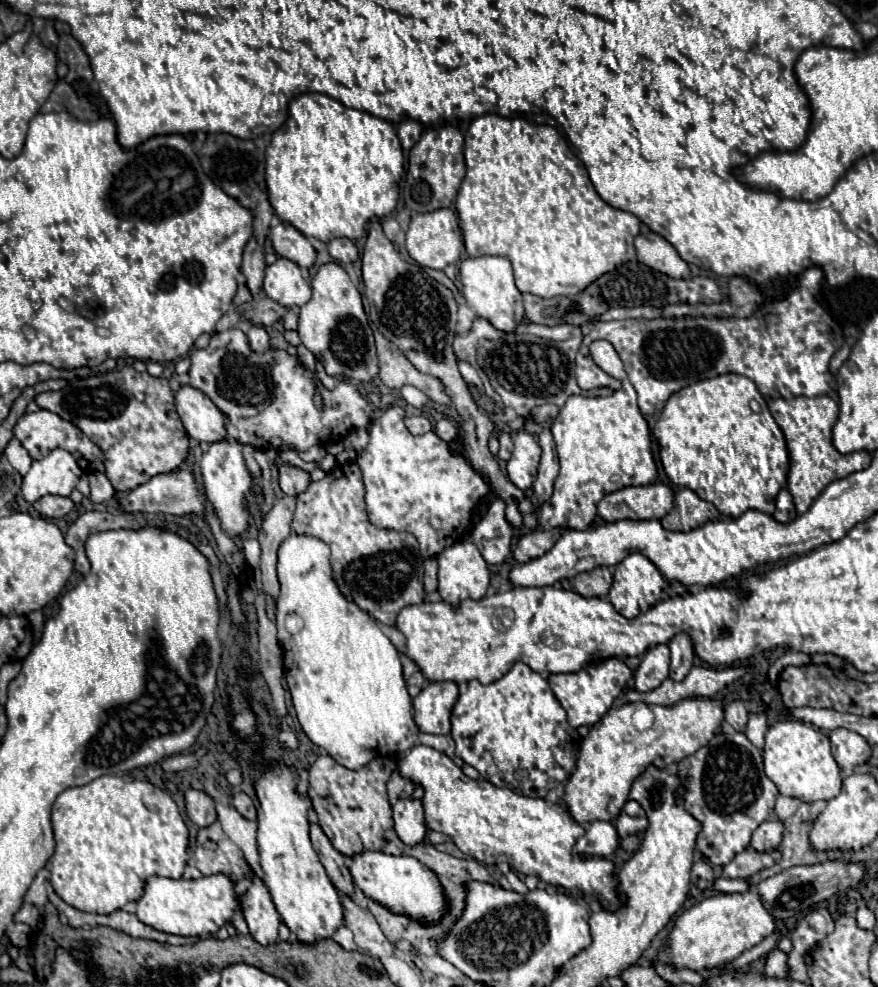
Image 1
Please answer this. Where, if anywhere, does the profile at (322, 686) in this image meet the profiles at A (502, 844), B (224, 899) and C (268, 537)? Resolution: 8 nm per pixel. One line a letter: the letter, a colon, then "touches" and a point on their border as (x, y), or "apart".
A: touches (404, 750)
B: apart
C: touches (276, 566)

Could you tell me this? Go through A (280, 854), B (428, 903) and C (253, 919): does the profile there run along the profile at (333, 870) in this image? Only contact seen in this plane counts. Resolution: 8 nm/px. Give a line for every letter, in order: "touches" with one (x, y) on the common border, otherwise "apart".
A: touches (321, 863)
B: touches (350, 873)
C: apart

